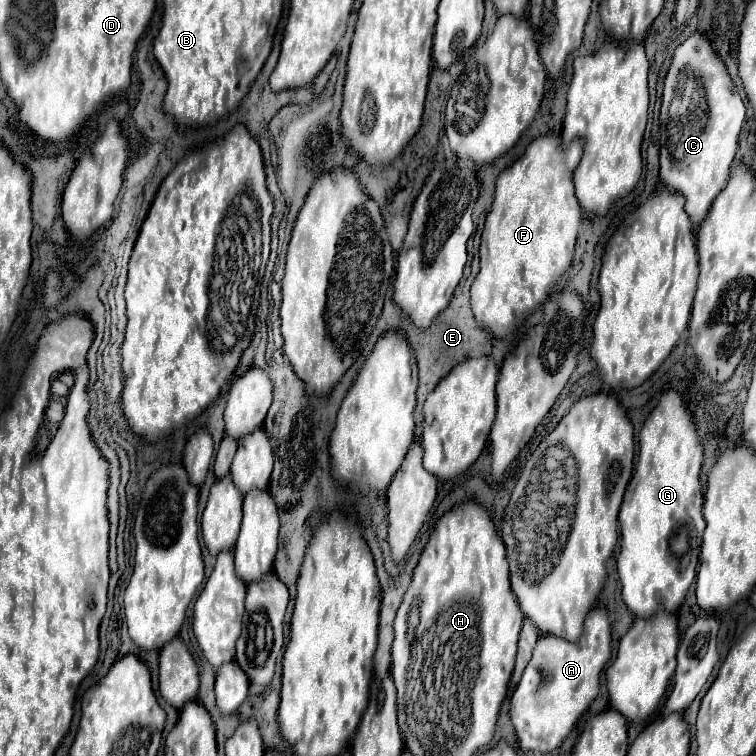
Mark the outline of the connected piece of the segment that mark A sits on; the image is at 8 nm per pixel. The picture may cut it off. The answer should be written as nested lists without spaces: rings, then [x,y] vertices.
[[[603,604],[589,610],[583,634],[577,644],[555,636],[539,638],[519,686],[509,702],[509,716],[515,726],[519,746],[529,752],[549,754],[561,746],[581,714],[599,694],[599,676],[611,658],[611,622]]]

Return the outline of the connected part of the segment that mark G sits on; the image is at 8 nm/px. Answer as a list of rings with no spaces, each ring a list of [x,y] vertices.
[[[667,390],[661,394],[655,410],[647,416],[639,432],[639,460],[633,478],[625,490],[625,498],[619,512],[621,552],[617,556],[617,574],[621,580],[621,596],[627,608],[639,618],[653,616],[659,606],[663,606],[669,612],[677,612],[695,578],[699,542],[705,530],[705,522],[701,516],[701,504],[703,504],[703,488],[699,482],[701,466],[703,466],[703,446],[699,442],[693,418],[687,412],[681,396],[675,390]]]

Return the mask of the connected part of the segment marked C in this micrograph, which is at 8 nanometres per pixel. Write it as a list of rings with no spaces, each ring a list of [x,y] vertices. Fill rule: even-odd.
[[[693,32],[673,52],[673,60],[663,82],[663,102],[661,102],[659,120],[661,120],[661,178],[669,190],[675,190],[685,196],[687,214],[691,222],[699,226],[705,214],[709,212],[713,198],[725,188],[725,182],[729,178],[729,168],[737,152],[737,136],[745,120],[743,100],[735,92],[725,62],[715,54],[709,38],[703,36],[701,32]]]

